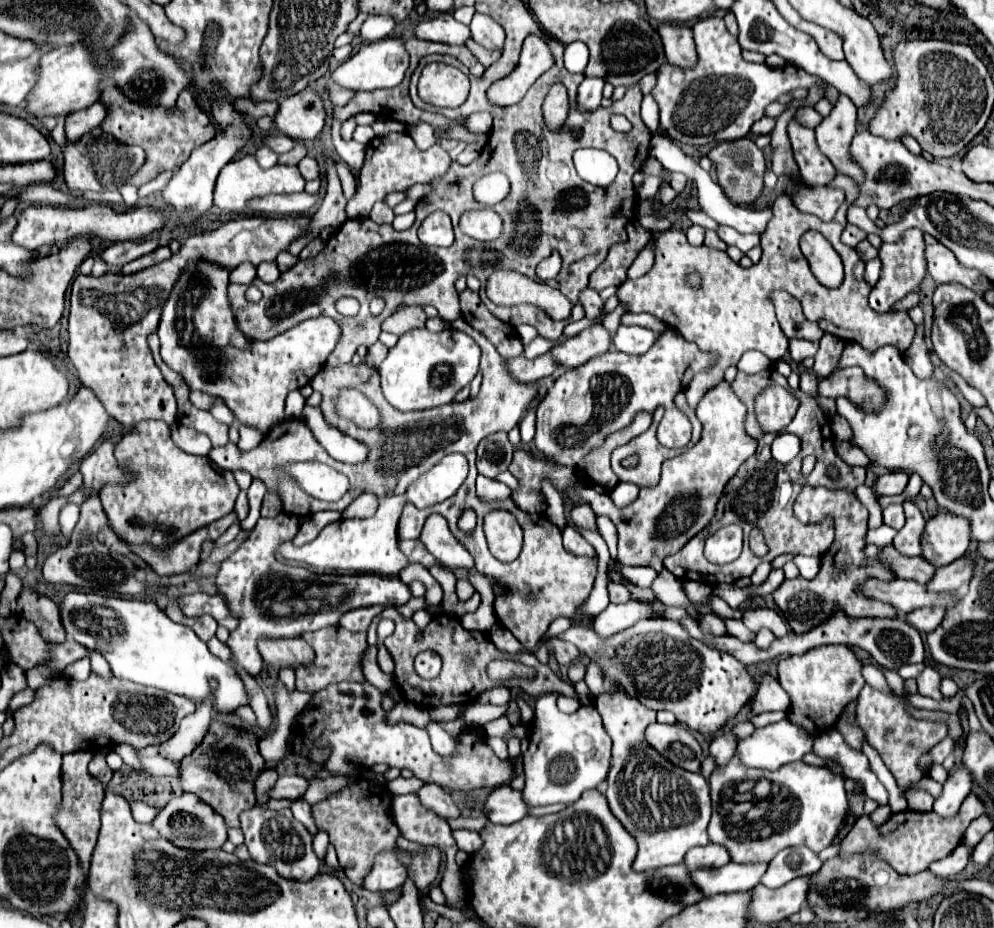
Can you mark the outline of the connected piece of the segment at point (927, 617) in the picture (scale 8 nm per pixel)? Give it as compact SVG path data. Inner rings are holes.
M919 608L915 612L909 612L905 620L919 632L927 634L927 632L933 632L941 624L943 614L945 614L945 608Z

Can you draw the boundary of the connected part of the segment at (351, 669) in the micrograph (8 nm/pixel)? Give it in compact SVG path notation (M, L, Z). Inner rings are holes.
M331 626L331 628L321 628L319 632L305 632L303 638L311 648L315 650L315 658L307 664L299 664L295 668L295 688L301 692L317 692L319 688L325 688L327 684L335 682L365 682L363 672L361 672L361 654L367 648L365 634L361 632L349 632L343 626Z

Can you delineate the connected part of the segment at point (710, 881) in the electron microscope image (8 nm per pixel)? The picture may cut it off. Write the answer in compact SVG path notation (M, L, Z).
M729 862L721 868L695 870L691 872L691 876L705 896L715 896L731 892L749 892L761 882L765 870L767 862Z

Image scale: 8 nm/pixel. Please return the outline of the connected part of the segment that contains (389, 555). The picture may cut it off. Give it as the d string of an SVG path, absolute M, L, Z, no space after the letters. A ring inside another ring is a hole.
M383 496L379 498L379 508L369 518L341 518L327 524L321 534L305 544L295 546L293 542L283 542L277 552L293 562L305 564L313 570L355 570L355 572L375 572L397 576L407 564L407 558L397 548L397 522L405 506L405 496Z

